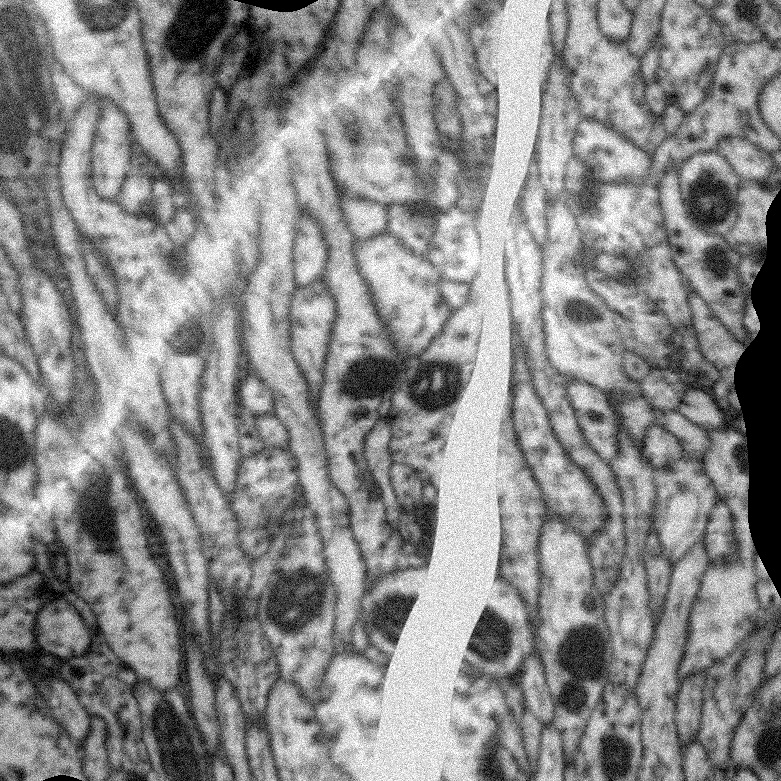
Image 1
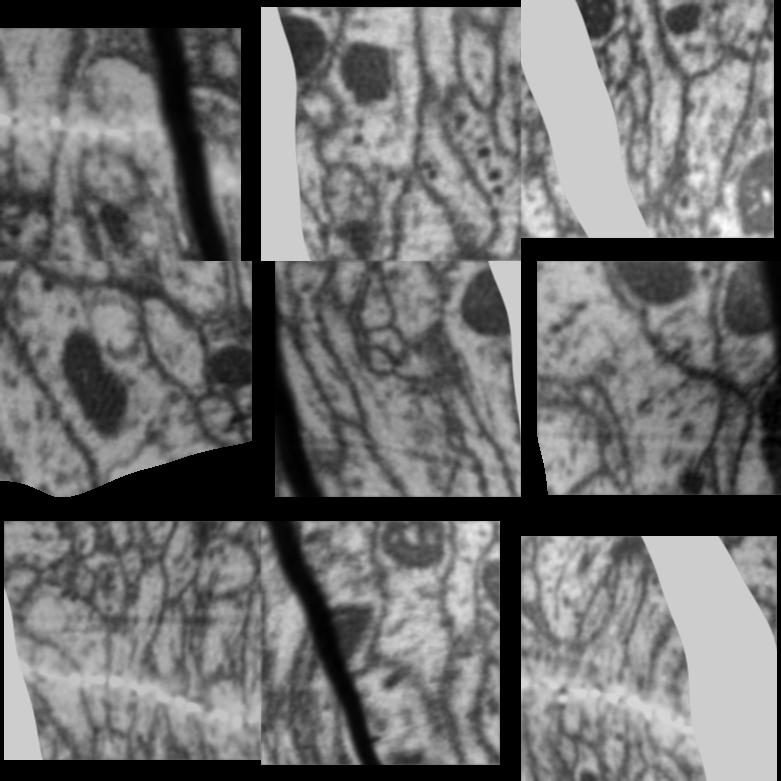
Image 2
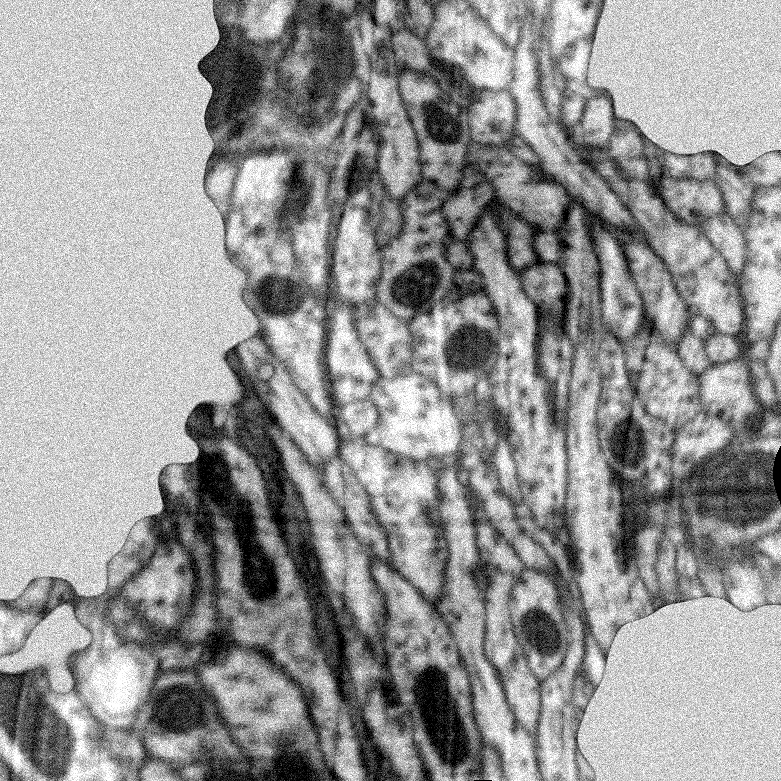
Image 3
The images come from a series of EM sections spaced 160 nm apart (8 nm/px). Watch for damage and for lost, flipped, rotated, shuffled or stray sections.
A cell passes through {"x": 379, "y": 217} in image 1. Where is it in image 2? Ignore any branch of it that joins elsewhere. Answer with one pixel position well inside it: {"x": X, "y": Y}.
{"x": 13, "y": 584}

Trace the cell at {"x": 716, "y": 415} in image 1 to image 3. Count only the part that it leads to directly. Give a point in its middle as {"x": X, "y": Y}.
{"x": 723, "y": 349}

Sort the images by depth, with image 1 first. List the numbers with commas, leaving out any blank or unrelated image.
1, 2, 3

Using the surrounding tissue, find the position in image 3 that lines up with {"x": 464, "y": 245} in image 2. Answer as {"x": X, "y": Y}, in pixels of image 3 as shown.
{"x": 628, "y": 530}

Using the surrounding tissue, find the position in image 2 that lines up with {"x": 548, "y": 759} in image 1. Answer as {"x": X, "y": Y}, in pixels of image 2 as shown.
{"x": 639, "y": 122}

